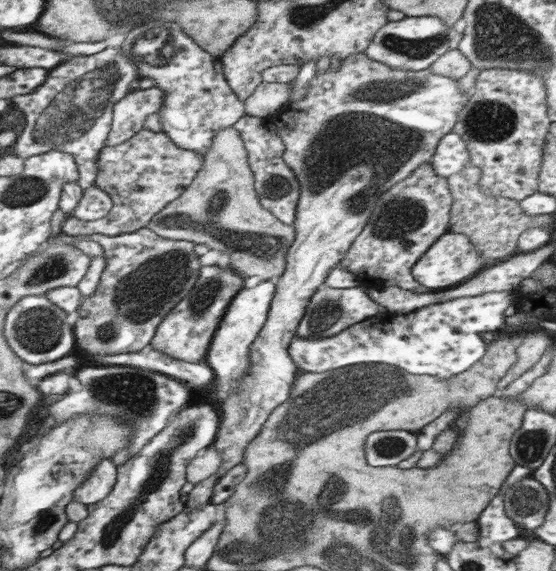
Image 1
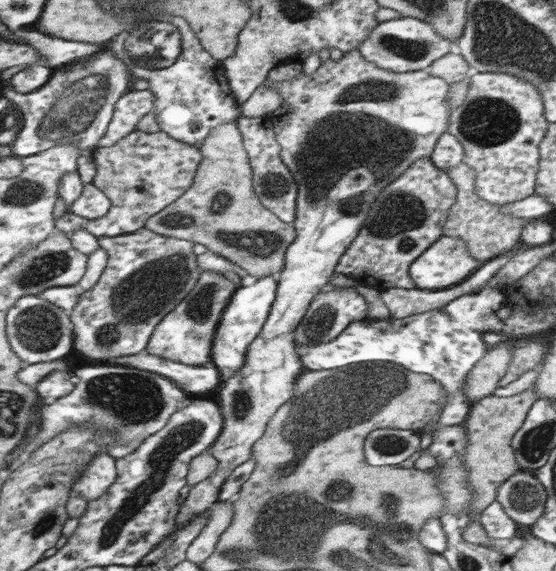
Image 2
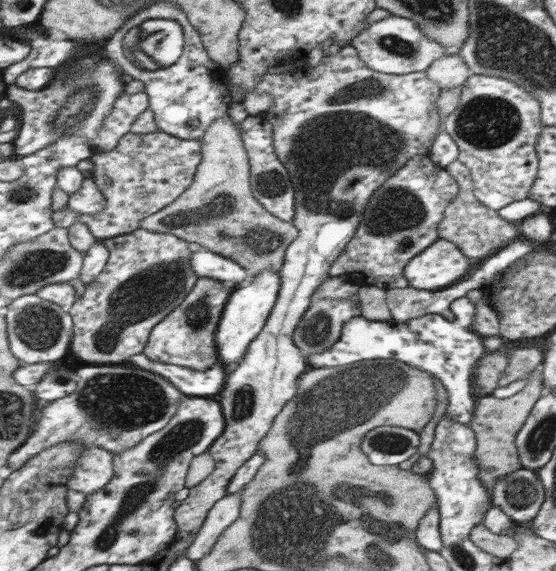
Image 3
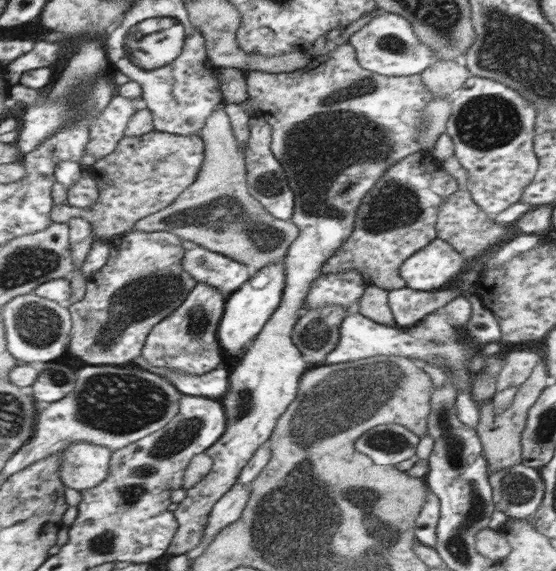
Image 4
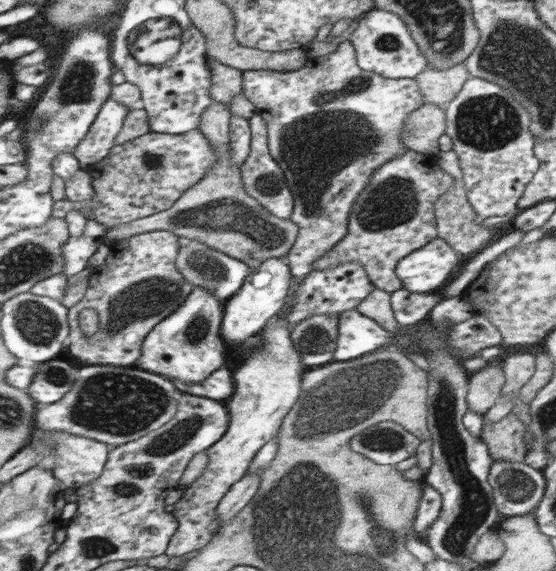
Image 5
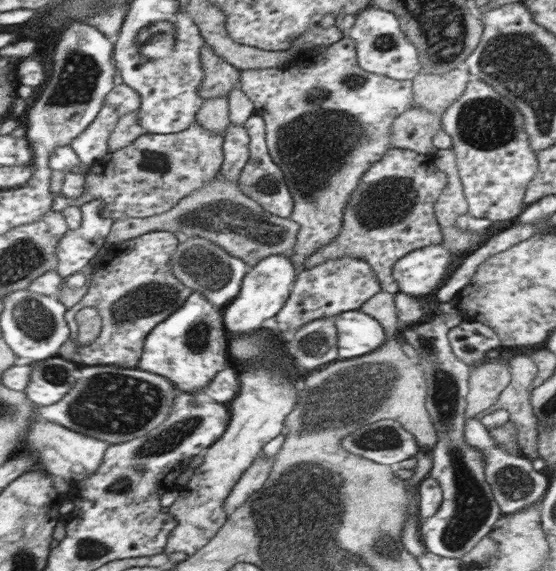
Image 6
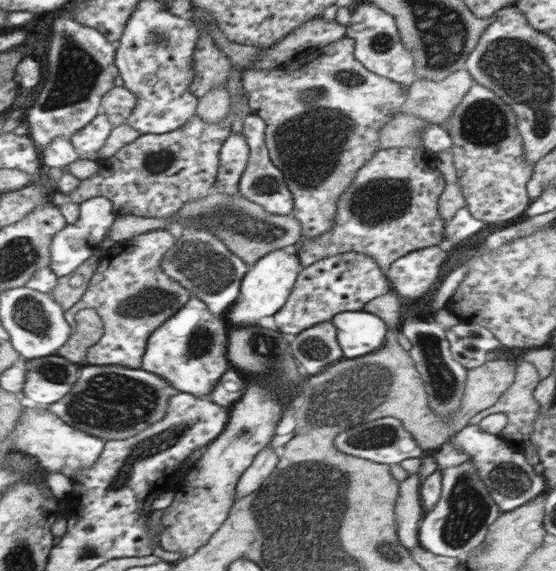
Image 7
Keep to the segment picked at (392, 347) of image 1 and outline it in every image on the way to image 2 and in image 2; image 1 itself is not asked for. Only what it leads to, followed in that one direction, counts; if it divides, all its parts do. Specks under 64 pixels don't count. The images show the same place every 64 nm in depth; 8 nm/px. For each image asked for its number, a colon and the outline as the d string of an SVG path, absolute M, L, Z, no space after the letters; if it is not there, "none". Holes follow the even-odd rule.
2: M483 288L473 296L459 296L451 300L447 306L427 310L421 314L413 314L407 318L365 318L361 322L351 324L339 338L325 344L301 344L297 342L297 352L309 372L333 370L357 362L393 362L405 374L425 374L433 376L443 384L449 392L449 402L445 404L439 420L431 426L431 430L419 432L419 448L427 452L433 442L433 432L445 426L461 426L467 418L469 404L461 396L461 386L465 374L487 354L487 344L481 340L483 332L499 332L495 330L501 320L497 318L497 310L505 306L505 296L497 290Z

